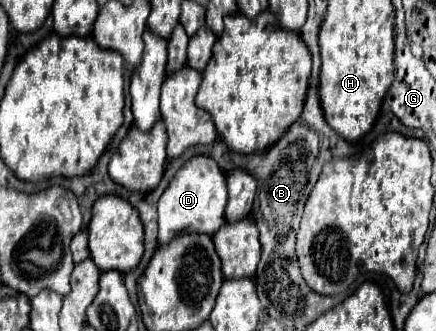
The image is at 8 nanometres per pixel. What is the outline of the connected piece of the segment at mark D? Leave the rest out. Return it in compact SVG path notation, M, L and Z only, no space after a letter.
M207 155L191 157L171 179L165 193L159 199L159 243L169 243L173 237L185 231L213 235L223 223L223 211L227 203L225 173Z

